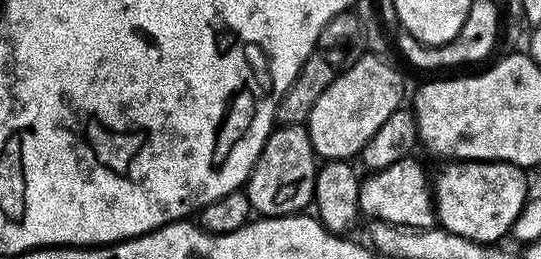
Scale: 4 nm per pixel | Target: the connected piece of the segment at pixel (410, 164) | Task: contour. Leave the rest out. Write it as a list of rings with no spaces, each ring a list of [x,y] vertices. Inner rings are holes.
[[[416,158],[394,162],[386,170],[365,175],[360,180],[360,212],[372,220],[397,224],[403,228],[431,228],[437,223],[436,205],[429,173],[424,173]]]

